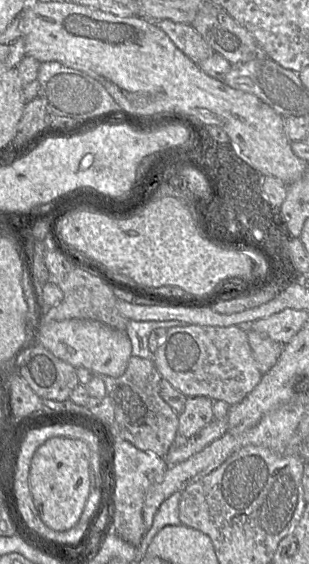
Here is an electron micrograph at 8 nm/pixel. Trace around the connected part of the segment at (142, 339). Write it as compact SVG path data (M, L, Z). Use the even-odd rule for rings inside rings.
M130 320L126 329L132 344L132 356L153 360L153 353L149 349L150 333L158 328L169 329L172 327L187 326L178 320L170 321L135 321Z

